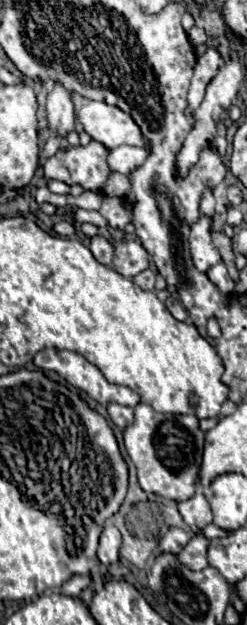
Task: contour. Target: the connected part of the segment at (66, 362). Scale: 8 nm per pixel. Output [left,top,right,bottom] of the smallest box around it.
[34,349,140,405]

